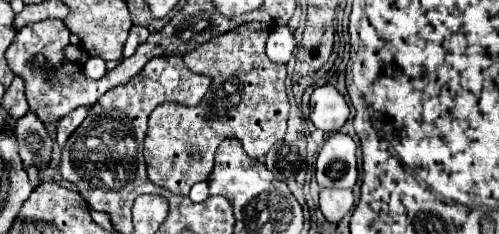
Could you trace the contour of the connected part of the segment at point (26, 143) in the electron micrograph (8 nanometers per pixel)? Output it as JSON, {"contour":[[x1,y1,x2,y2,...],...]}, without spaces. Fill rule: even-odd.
{"contour":[[28,112,26,116,16,120,16,138,20,144,20,158,24,162,24,168,48,168,52,138,34,112]]}

